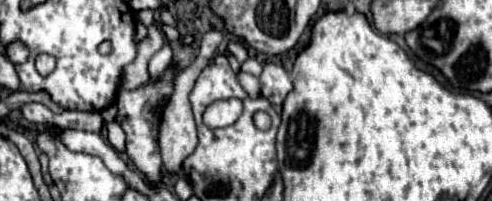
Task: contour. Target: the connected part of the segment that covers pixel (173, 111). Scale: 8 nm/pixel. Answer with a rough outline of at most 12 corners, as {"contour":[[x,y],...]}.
{"contour":[[211,30],[201,40],[197,60],[173,86],[161,126],[163,166],[179,172],[197,146],[189,94],[201,70],[215,56],[223,34]]}

